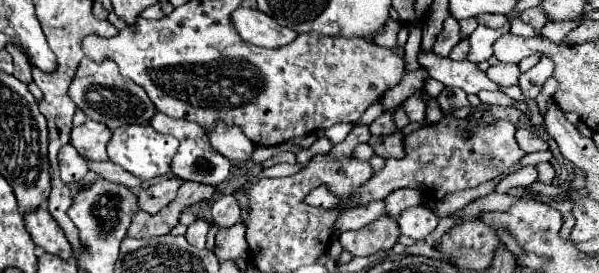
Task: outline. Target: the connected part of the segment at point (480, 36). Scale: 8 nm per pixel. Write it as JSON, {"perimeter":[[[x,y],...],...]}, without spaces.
{"perimeter":[[[478,26],[472,34],[470,34],[470,54],[466,60],[478,64],[482,60],[488,60],[492,56],[492,44],[494,40],[498,40],[508,28],[500,28],[500,30],[490,30],[486,26]]]}

